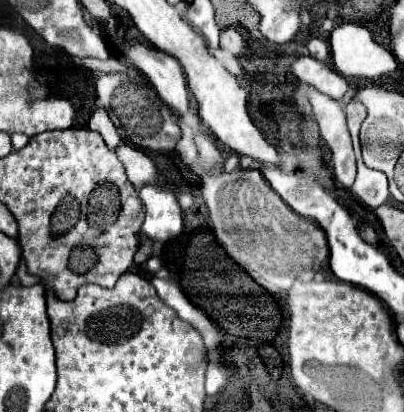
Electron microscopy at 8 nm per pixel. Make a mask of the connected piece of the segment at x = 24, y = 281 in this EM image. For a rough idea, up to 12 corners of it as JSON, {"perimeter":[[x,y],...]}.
{"perimeter":[[24,261],[20,263],[16,276],[23,286],[40,283],[38,277],[26,273]]}

